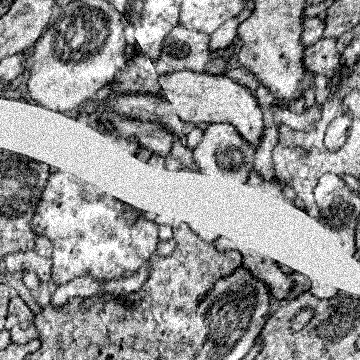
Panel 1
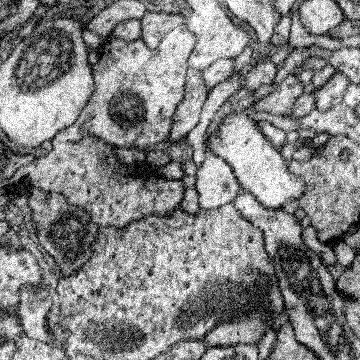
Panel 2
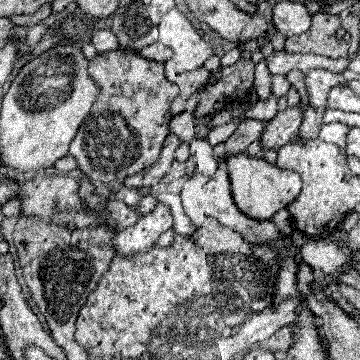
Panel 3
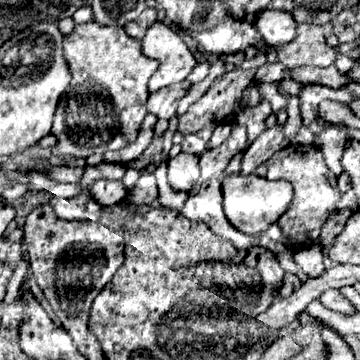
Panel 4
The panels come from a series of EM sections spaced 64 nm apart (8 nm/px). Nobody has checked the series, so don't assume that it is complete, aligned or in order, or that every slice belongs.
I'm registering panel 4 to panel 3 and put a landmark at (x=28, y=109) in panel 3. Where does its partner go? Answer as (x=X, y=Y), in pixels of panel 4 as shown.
(x=10, y=81)

